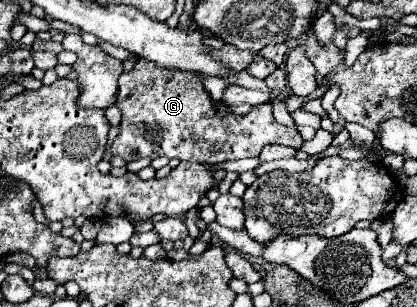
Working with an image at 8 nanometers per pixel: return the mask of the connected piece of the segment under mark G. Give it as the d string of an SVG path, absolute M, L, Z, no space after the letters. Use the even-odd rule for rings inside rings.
M141 58L135 62L131 72L123 72L119 76L115 106L121 110L121 124L119 136L111 146L111 154L121 156L127 162L167 156L211 166L253 158L267 144L283 144L297 150L305 144L295 128L283 126L273 118L270 102L252 107L243 116L221 116L217 114L215 102L211 104L211 98L197 74L175 68L159 68L157 64Z

